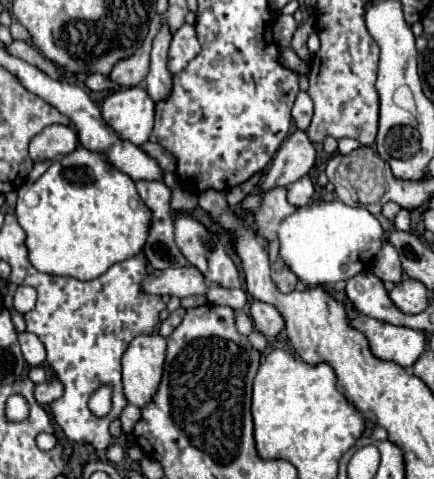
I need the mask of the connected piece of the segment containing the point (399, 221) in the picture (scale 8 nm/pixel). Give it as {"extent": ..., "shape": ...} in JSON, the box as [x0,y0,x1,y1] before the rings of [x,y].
{"extent":[394,209,415,232],"shape":[[[401,209],[394,219],[394,226],[396,229],[407,232],[414,232],[415,228],[412,228],[410,213],[406,209]]]}

